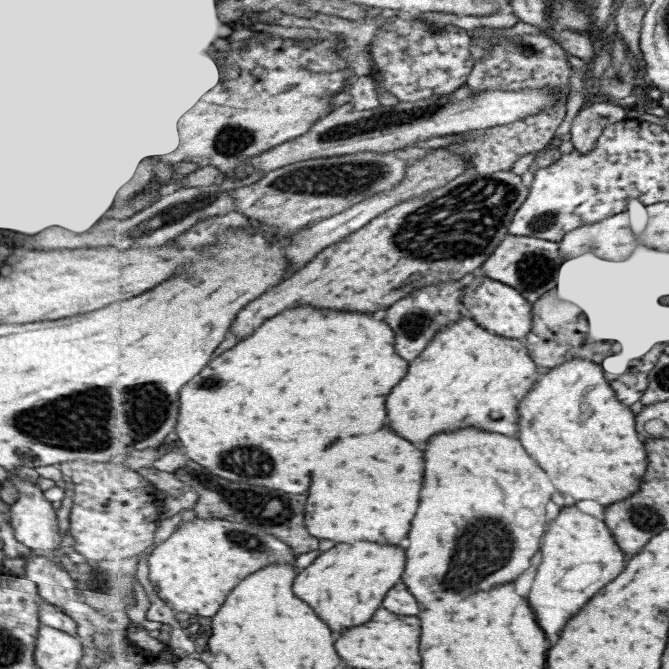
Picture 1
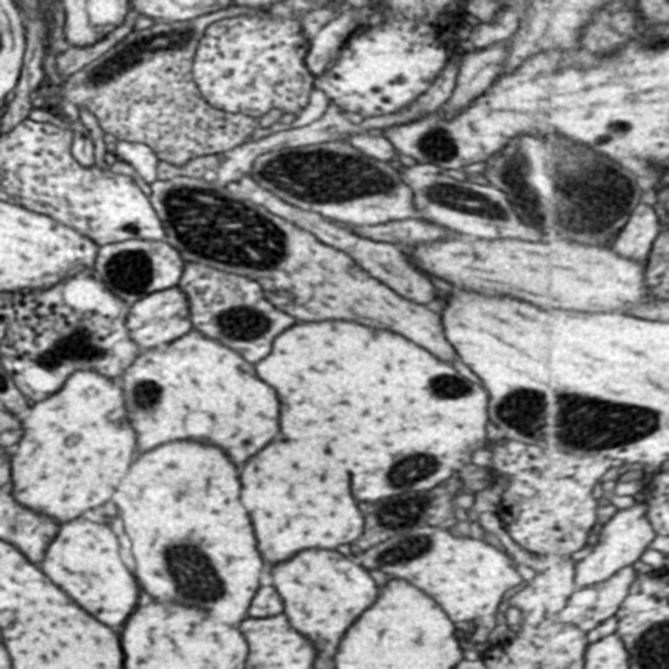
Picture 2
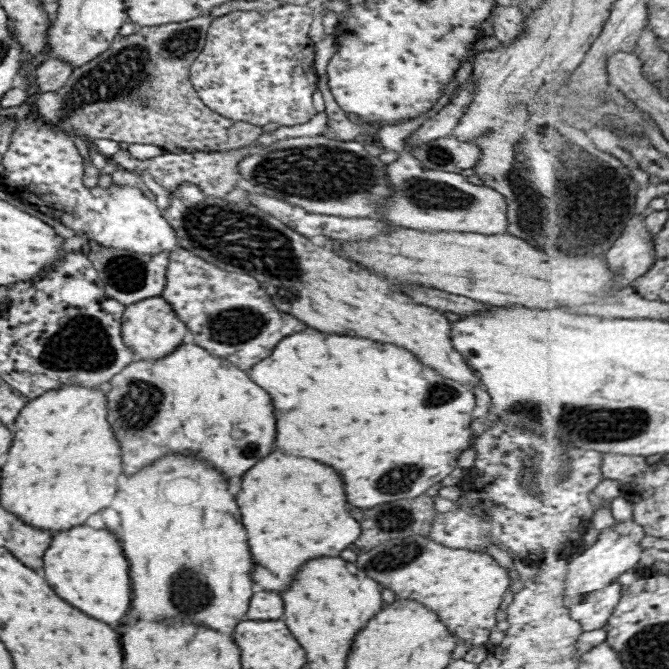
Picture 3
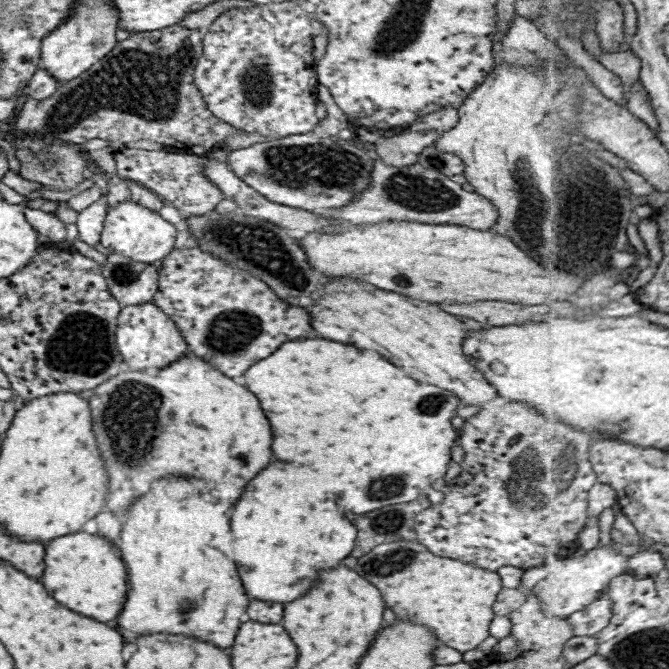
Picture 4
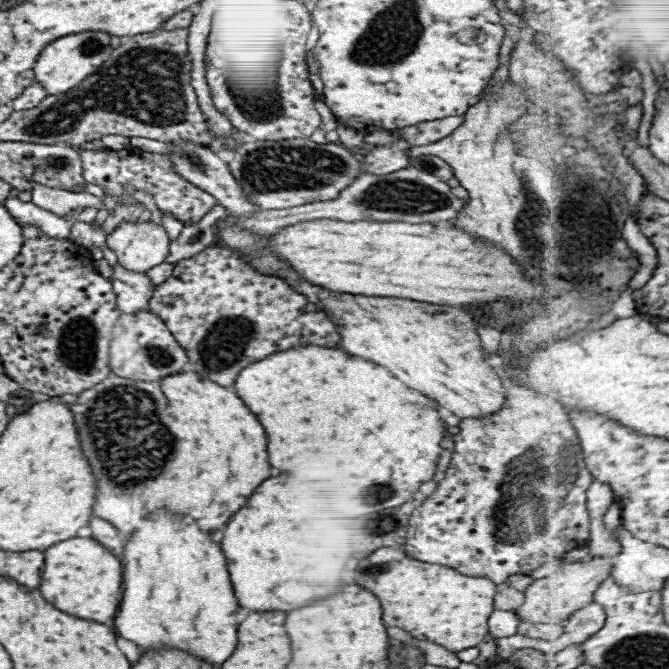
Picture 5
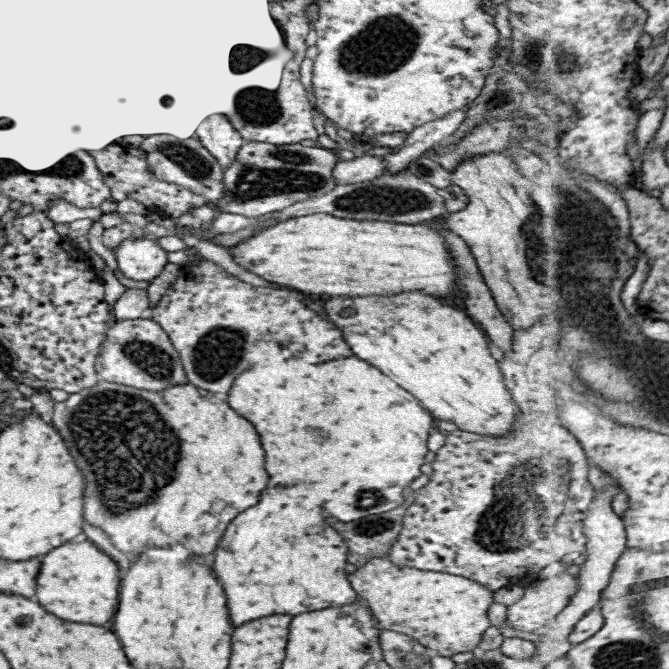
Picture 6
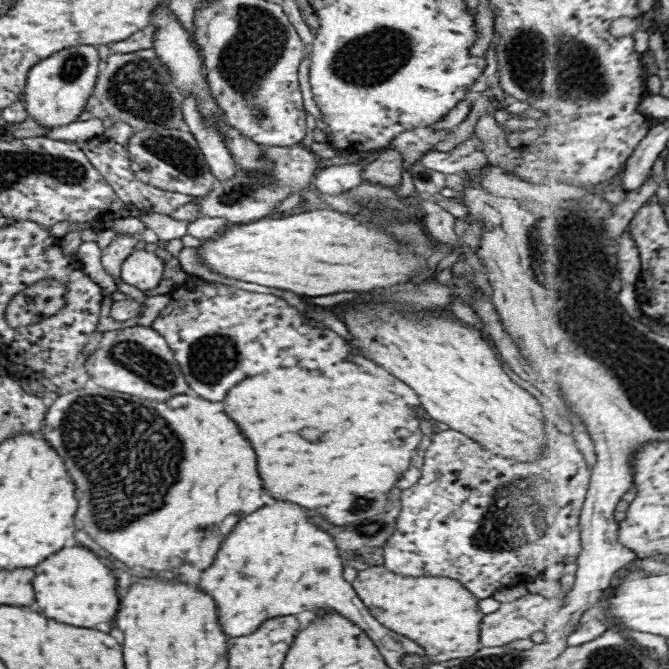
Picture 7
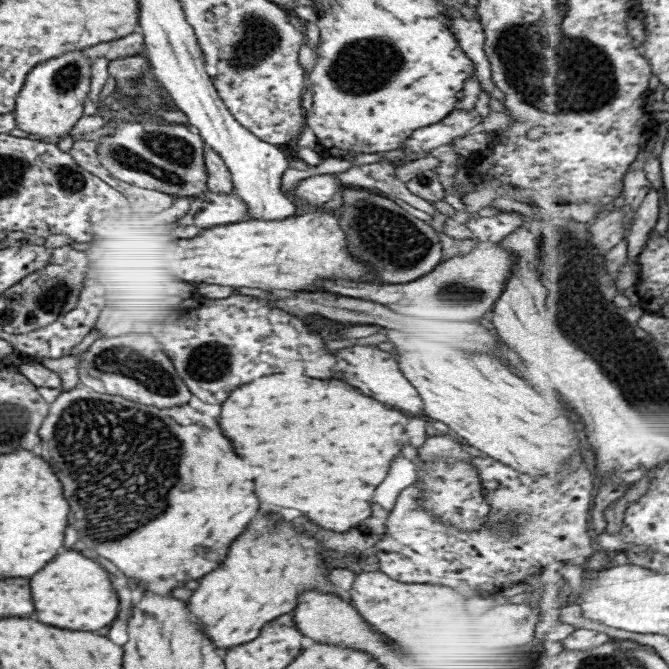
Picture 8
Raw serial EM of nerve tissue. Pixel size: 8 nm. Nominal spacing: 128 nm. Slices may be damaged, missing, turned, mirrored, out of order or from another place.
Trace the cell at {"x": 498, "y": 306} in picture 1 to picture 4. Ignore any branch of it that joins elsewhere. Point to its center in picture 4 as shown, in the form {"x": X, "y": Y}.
{"x": 146, "y": 339}

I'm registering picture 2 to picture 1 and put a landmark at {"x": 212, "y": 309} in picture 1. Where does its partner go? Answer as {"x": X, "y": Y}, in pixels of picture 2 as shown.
{"x": 456, "y": 309}

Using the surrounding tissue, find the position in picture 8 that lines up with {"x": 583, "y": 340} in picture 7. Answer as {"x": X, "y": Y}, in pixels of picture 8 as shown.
{"x": 583, "y": 340}

